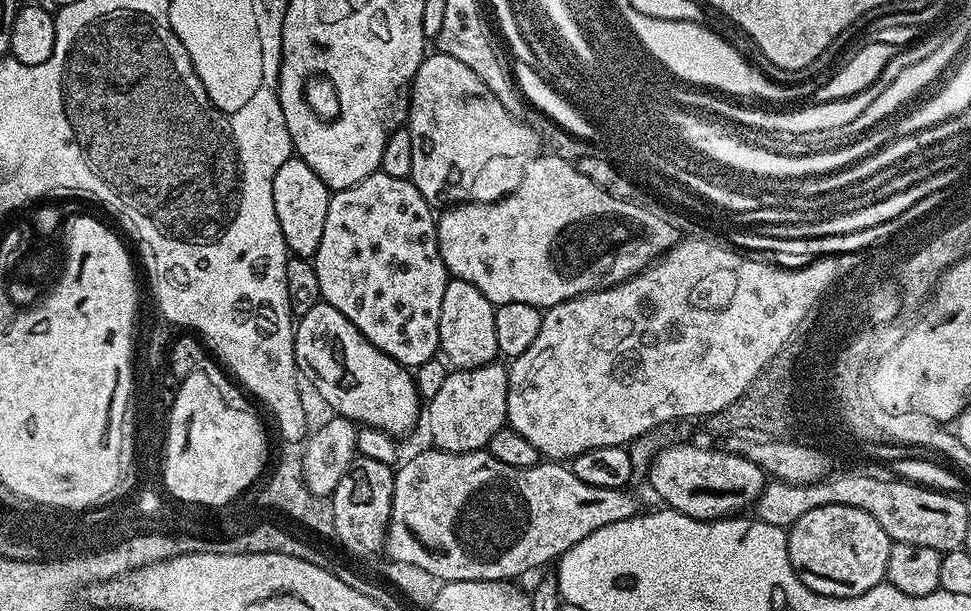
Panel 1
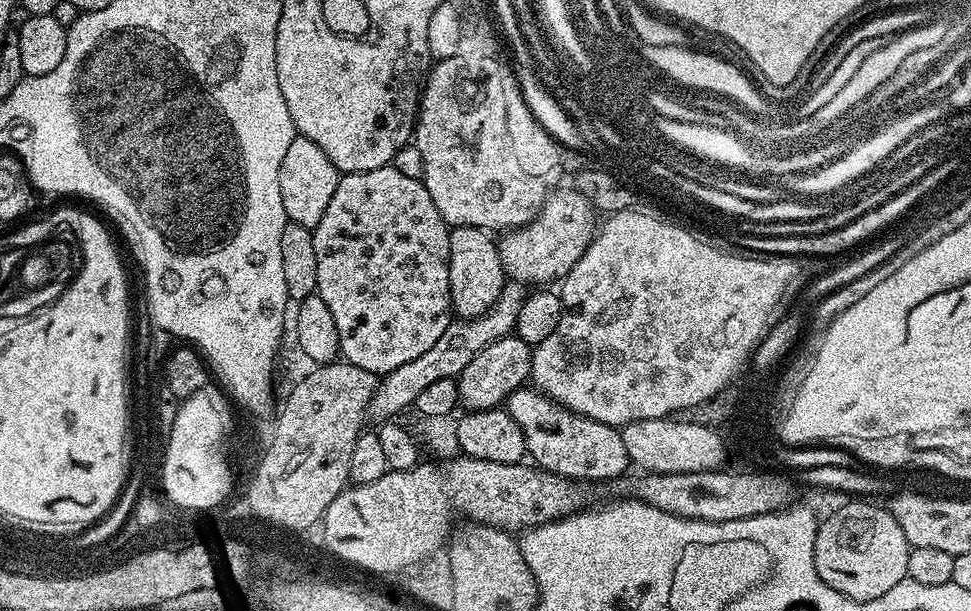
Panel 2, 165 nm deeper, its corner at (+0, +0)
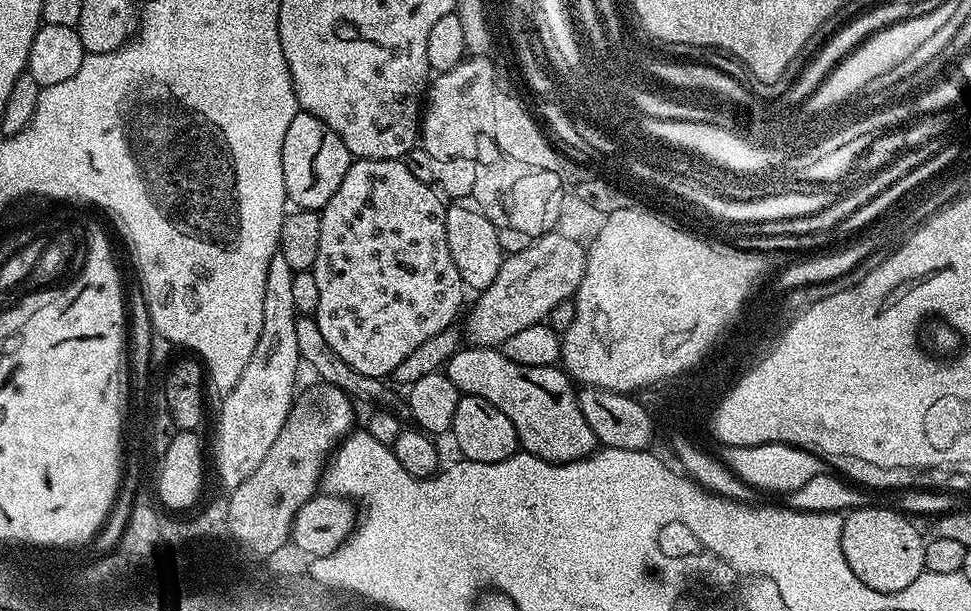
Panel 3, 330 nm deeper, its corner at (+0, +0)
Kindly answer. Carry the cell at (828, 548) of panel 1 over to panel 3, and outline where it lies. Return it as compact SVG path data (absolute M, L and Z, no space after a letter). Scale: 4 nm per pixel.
M867 506L854 508L844 516L844 525L842 526L842 554L846 556L846 562L850 570L854 572L863 584L875 592L897 592L910 582L914 582L924 573L924 546L925 537L920 537L920 532L911 524L913 522L905 513L897 510L895 507L874 508Z

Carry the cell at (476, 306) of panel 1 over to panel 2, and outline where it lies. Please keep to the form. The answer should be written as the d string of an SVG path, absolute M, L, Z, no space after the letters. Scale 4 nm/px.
M465 224L453 227L450 235L452 241L450 242L448 273L450 274L453 313L460 318L486 316L487 312L498 302L506 283L506 273L500 261L497 241L485 229Z

